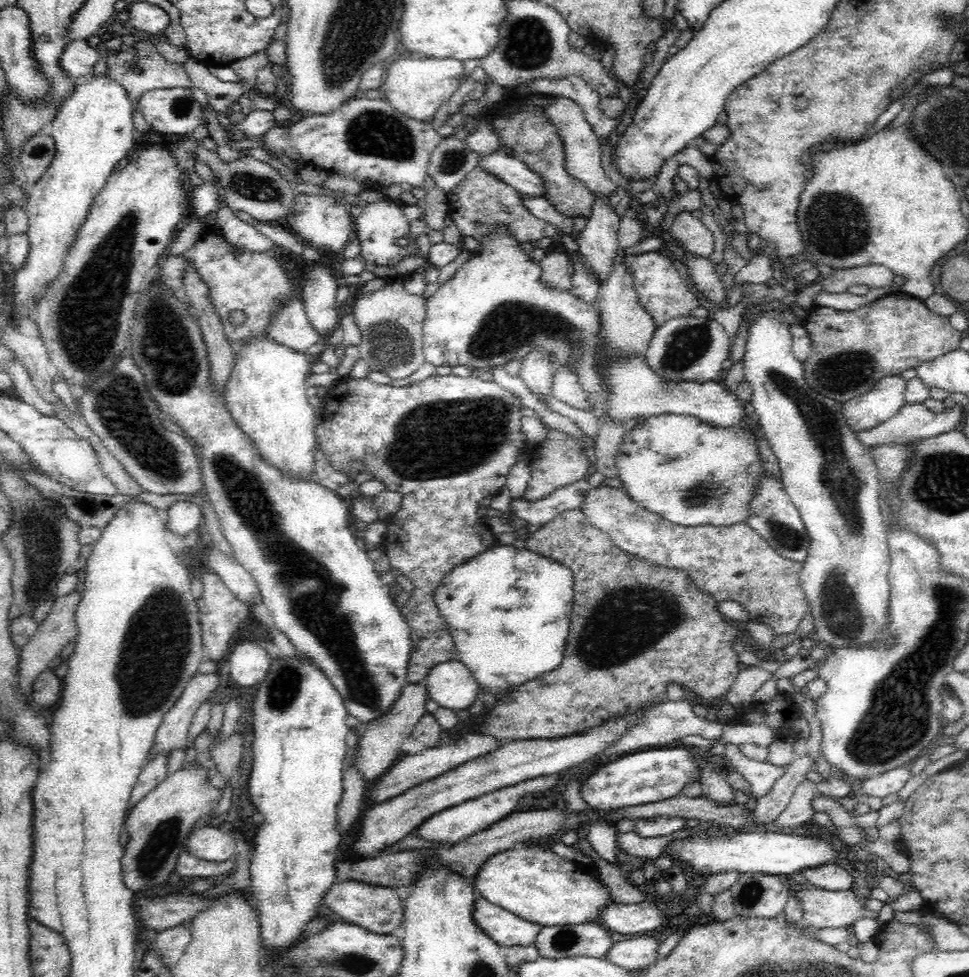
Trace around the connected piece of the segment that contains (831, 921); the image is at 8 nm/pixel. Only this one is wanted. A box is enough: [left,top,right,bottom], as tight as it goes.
[786,877,878,928]

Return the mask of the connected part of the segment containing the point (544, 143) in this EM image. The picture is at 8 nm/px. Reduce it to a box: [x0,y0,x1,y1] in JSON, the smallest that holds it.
[459,96,596,221]

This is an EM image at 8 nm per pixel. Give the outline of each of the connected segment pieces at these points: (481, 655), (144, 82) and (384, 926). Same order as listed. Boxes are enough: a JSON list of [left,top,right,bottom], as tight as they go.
[[435,543,572,698],[106,43,192,102],[323,879,403,934]]

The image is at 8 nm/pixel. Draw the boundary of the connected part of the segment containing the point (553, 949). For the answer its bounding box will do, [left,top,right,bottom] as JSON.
[533,922,614,959]

